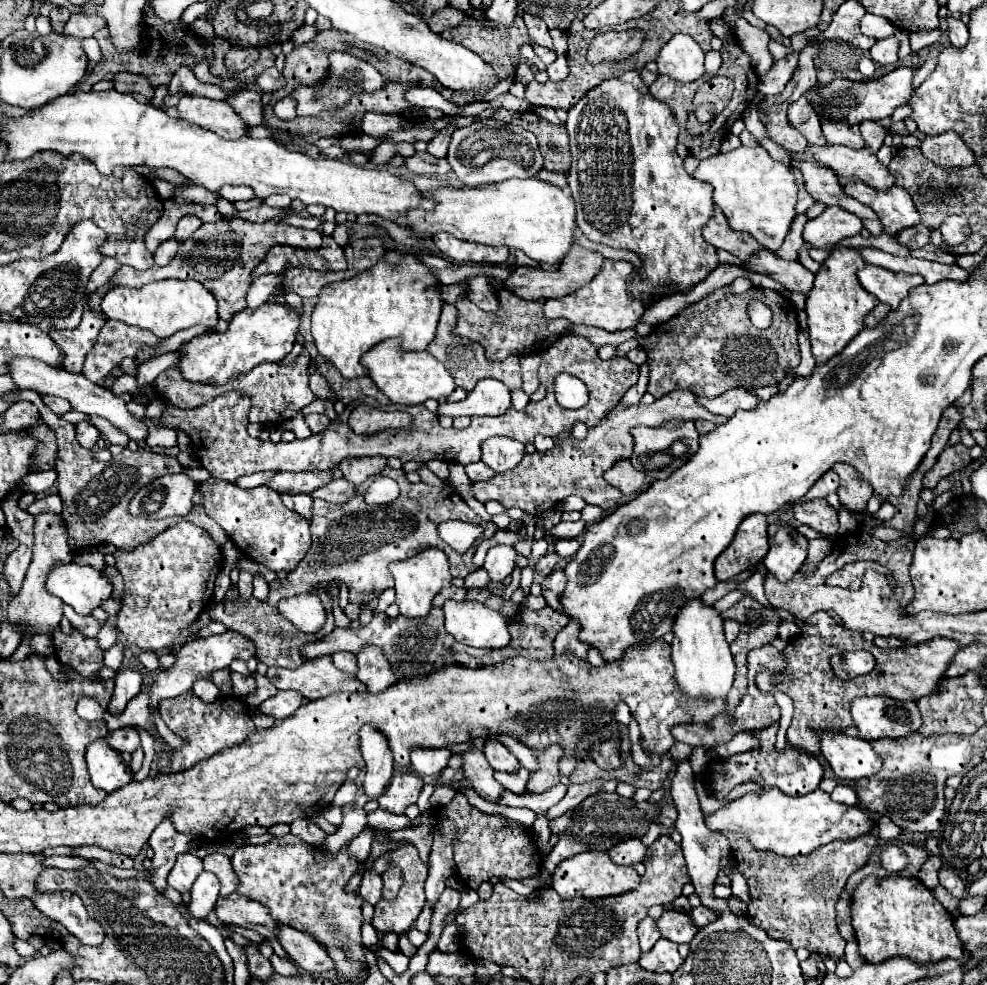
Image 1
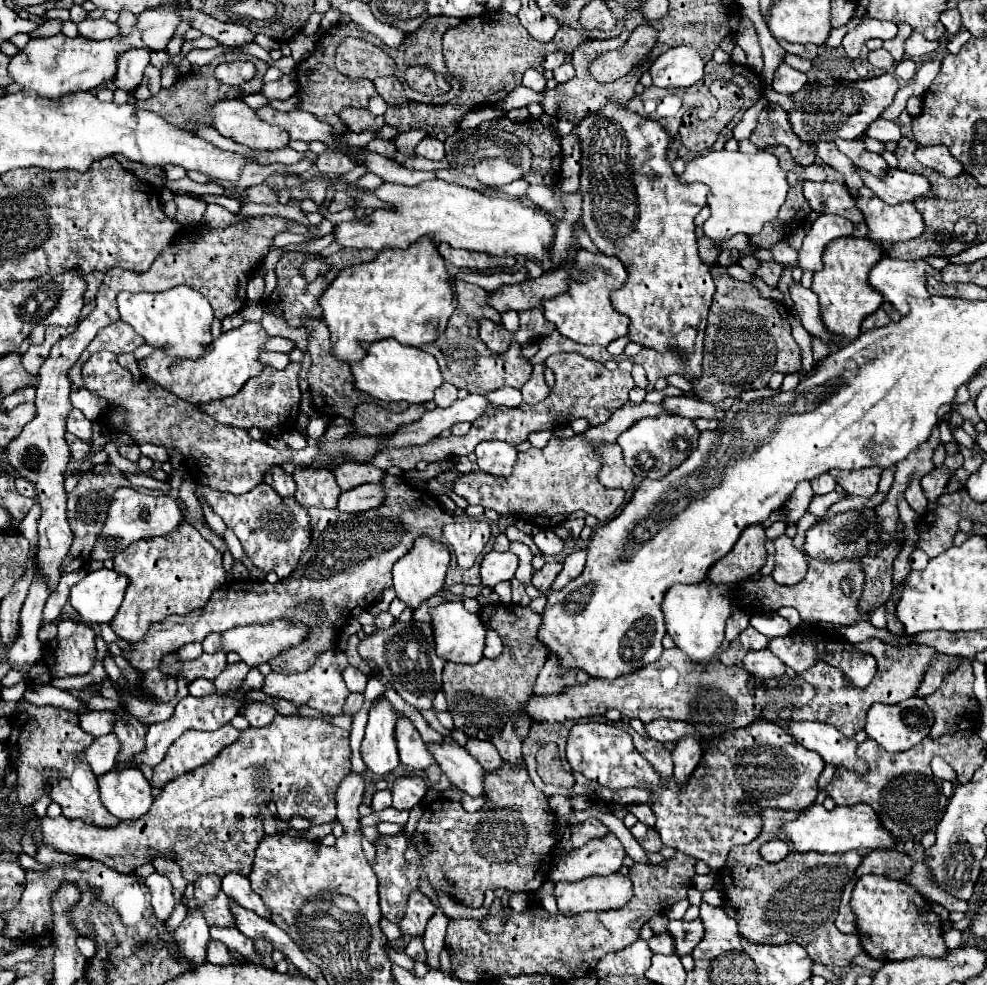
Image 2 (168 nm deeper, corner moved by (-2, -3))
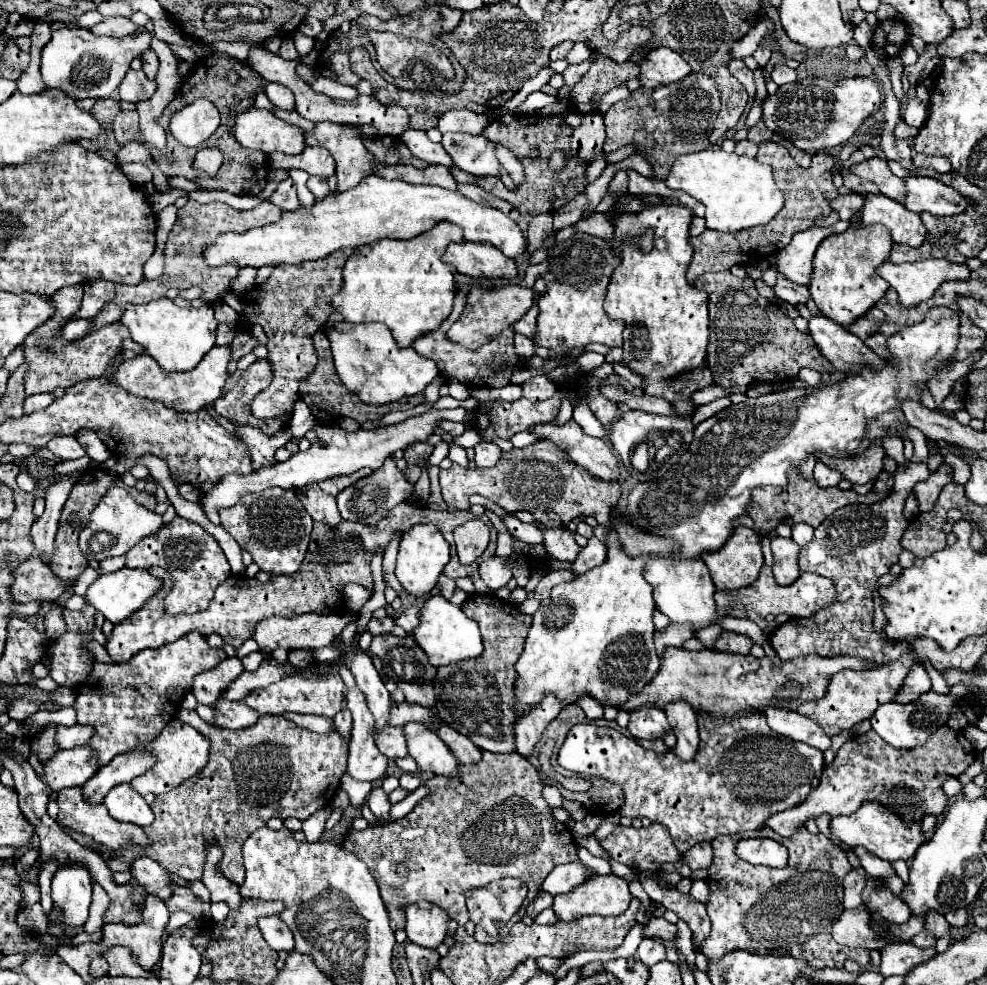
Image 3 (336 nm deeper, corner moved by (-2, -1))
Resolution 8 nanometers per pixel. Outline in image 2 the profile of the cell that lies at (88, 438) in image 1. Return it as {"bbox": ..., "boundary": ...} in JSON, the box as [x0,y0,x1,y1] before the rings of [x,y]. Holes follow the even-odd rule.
{"bbox":[69,437,91,461],"boundary":[[[71,437],[69,447],[71,447],[71,457],[77,459],[77,461],[83,461],[83,459],[87,459],[91,455],[91,445],[89,443],[83,443],[81,439]]]}

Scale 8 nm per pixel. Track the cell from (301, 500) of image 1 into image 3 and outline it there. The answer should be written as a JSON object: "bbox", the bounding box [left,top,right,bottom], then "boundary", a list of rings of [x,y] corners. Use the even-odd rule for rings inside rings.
{"bbox":[235,427,291,469],"boundary":[[[239,427],[235,431],[235,435],[247,445],[249,453],[251,453],[251,461],[253,461],[253,469],[261,469],[261,467],[269,467],[275,465],[275,451],[279,447],[283,447],[289,439],[291,439],[291,431],[289,427],[281,429],[277,435],[269,437],[265,435],[261,429],[255,427]]]}

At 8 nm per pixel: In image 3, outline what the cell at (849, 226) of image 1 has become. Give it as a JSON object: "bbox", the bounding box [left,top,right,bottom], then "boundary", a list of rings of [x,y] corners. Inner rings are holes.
{"bbox":[773,221,849,285],"boundary":[[[837,221],[833,227],[813,227],[795,233],[791,243],[777,253],[777,261],[773,267],[789,281],[795,281],[799,285],[809,285],[813,273],[811,261],[819,243],[833,233],[843,233],[847,227],[849,227],[847,221]]]}

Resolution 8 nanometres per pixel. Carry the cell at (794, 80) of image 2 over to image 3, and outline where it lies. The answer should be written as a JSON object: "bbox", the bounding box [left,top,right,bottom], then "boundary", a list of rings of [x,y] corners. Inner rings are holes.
{"bbox":[771,65,797,85],"boundary":[[[775,65],[773,71],[771,71],[771,79],[777,83],[777,85],[785,85],[785,83],[793,83],[797,79],[797,73],[785,65]]]}

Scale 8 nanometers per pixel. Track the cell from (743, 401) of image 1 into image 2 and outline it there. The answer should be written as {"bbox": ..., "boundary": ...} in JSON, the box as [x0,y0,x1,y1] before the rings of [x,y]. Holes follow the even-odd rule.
{"bbox":[663,397,725,421],"boundary":[[[665,397],[663,399],[663,407],[667,407],[669,413],[673,415],[681,415],[681,417],[689,417],[689,419],[715,419],[723,421],[725,417],[725,409],[721,409],[715,403],[707,403],[707,401],[699,401],[695,397]]]}

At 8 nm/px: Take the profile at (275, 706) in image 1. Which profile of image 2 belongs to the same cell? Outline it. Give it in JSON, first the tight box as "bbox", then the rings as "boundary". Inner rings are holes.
{"bbox":[243,703,277,727],"boundary":[[[249,703],[243,709],[243,715],[251,723],[251,727],[265,727],[265,725],[269,725],[273,721],[277,711],[269,703]]]}

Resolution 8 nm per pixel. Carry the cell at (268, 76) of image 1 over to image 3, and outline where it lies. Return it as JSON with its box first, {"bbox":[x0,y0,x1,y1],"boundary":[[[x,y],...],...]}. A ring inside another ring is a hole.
{"bbox":[265,83,295,111],"boundary":[[[267,83],[265,95],[267,95],[269,101],[271,101],[275,107],[279,107],[279,109],[287,109],[287,111],[295,109],[295,99],[293,99],[291,89],[287,89],[287,87],[279,85],[279,83]]]}

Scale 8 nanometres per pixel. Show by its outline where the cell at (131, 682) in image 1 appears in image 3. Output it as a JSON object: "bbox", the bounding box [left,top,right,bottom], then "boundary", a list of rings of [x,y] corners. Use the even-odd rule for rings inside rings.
{"bbox":[55,725,93,749],"boundary":[[[73,725],[73,727],[57,727],[57,735],[55,735],[55,743],[59,745],[59,749],[73,749],[73,747],[81,747],[87,745],[87,741],[91,739],[93,729],[89,725]]]}

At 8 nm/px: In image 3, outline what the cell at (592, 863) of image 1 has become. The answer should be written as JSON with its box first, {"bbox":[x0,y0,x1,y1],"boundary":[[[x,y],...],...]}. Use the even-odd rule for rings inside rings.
{"bbox":[553,875,631,921],"boundary":[[[593,875],[569,893],[557,895],[553,911],[561,921],[573,921],[585,915],[621,915],[631,903],[629,885],[617,875]]]}

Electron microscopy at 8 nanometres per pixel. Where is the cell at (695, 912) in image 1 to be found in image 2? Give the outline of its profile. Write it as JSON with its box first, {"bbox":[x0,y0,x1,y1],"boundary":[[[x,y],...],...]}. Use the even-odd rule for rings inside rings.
{"bbox":[667,919,703,955],"boundary":[[[695,919],[695,921],[669,921],[667,925],[667,931],[671,931],[671,935],[675,937],[675,949],[677,949],[677,955],[683,955],[683,953],[691,953],[695,949],[695,945],[703,939],[703,923],[701,919]]]}

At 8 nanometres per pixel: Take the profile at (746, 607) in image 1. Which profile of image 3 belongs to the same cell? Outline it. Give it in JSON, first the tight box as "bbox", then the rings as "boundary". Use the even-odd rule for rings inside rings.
{"bbox":[715,631,753,653],"boundary":[[[723,631],[719,635],[719,641],[715,643],[717,651],[725,651],[725,653],[749,653],[749,649],[753,647],[753,641],[749,637],[731,633],[731,631]]]}

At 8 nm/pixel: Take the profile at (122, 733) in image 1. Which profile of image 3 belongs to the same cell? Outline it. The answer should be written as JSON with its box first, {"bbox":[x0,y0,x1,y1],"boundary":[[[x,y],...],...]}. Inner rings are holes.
{"bbox":[43,747,99,791],"boundary":[[[75,747],[67,751],[57,751],[51,761],[43,763],[43,783],[53,791],[61,791],[67,787],[83,787],[87,779],[95,775],[99,769],[95,751],[85,747]]]}

